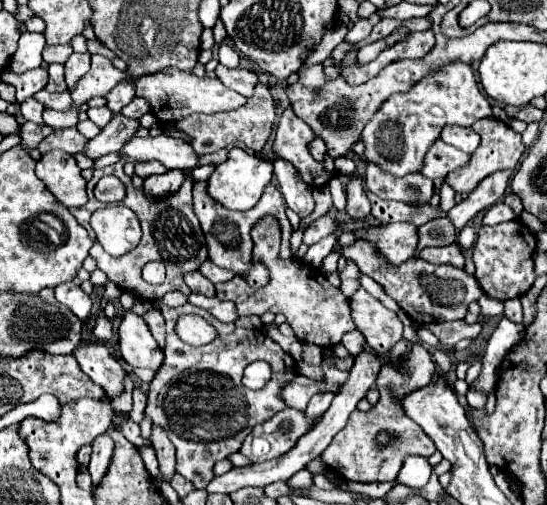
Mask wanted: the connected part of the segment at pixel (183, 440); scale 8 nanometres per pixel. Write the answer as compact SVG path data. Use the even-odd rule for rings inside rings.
M185 303L175 309L161 305L161 313L167 325L163 347L165 363L163 369L157 371L153 383L149 385L149 401L145 413L153 423L161 425L167 431L171 443L175 445L175 469L197 489L205 489L207 483L215 477L213 465L237 453L243 445L243 439L251 433L255 425L269 421L275 413L285 409L283 401L279 401L279 389L283 389L283 385L295 375L295 361L261 329L243 329L235 323L221 323L209 311L191 303ZM187 313L197 313L203 319L207 319L219 331L219 337L205 347L185 345L175 335L173 323L175 317ZM259 359L271 365L273 377L267 381L263 389L251 391L243 387L241 377L243 369Z

